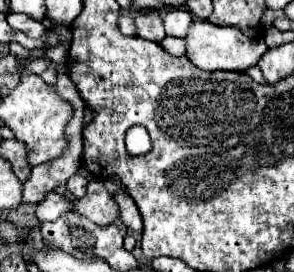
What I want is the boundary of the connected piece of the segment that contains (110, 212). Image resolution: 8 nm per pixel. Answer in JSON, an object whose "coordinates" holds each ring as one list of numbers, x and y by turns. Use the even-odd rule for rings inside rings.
{"coordinates":[[91,181,87,185,87,193,83,199,73,197,65,187,57,187,55,191,65,197,71,197,75,201,75,211,83,213,97,225,109,225,119,217,119,205,115,197,103,187,101,181]]}

